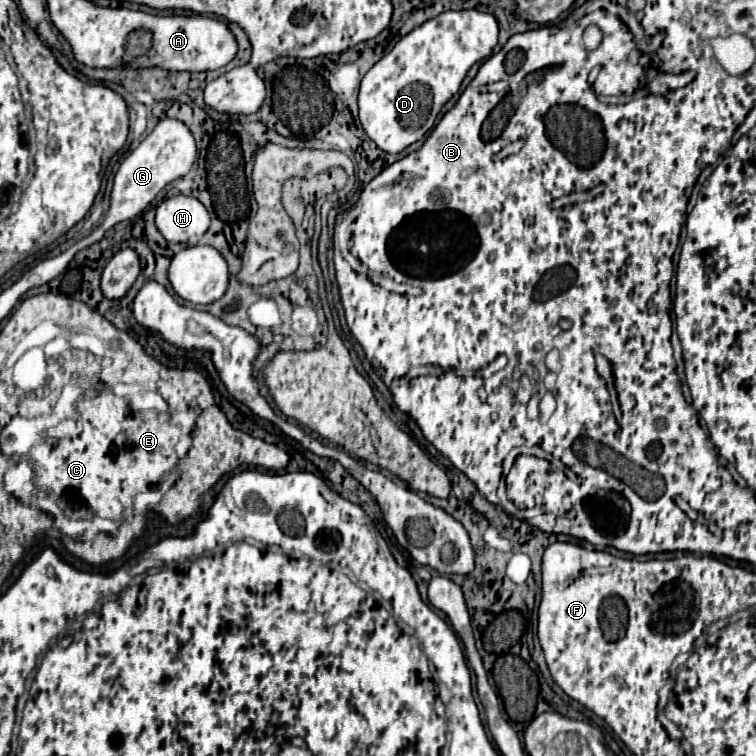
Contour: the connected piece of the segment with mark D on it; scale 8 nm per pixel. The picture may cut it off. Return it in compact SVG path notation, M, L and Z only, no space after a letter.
M475 9L469 11L445 11L405 35L383 59L379 59L361 79L359 87L359 121L369 135L369 139L383 149L385 153L401 153L405 147L419 141L427 131L435 127L437 115L445 103L461 89L461 83L469 69L491 55L497 45L497 21L491 13L481 13Z

